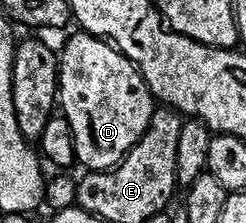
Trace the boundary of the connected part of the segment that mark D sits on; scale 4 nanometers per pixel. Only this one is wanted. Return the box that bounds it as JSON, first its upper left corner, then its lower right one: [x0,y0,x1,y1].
[59,30,155,170]

